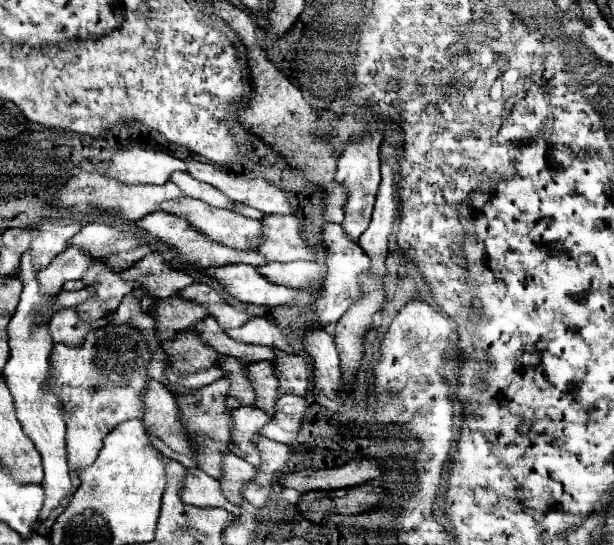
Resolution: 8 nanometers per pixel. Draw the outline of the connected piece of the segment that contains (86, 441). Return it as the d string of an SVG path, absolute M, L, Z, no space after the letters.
M108 324L86 334L84 344L68 346L56 344L52 350L52 388L64 400L66 420L66 452L70 476L76 488L80 480L76 472L96 460L102 438L116 428L116 424L130 418L144 418L144 394L150 382L148 364L152 352L144 334L130 324Z

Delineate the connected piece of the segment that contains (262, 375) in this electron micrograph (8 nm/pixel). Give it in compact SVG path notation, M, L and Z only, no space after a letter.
M256 362L250 364L252 366L252 384L256 388L258 400L256 400L256 408L268 412L272 416L274 408L276 408L276 400L280 396L280 378L276 374L276 368L268 362Z

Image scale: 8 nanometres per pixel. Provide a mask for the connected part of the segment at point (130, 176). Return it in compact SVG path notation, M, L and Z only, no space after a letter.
M130 146L130 148L118 150L114 154L106 176L112 176L116 180L124 180L126 184L166 184L174 172L188 172L186 162L178 160L178 158L174 158L162 150Z

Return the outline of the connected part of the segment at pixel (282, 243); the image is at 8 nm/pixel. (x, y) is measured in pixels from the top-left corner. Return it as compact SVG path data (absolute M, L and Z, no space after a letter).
M264 216L264 228L268 228L268 240L264 248L258 248L268 260L292 262L292 260L316 260L316 250L302 236L302 226L296 216Z

